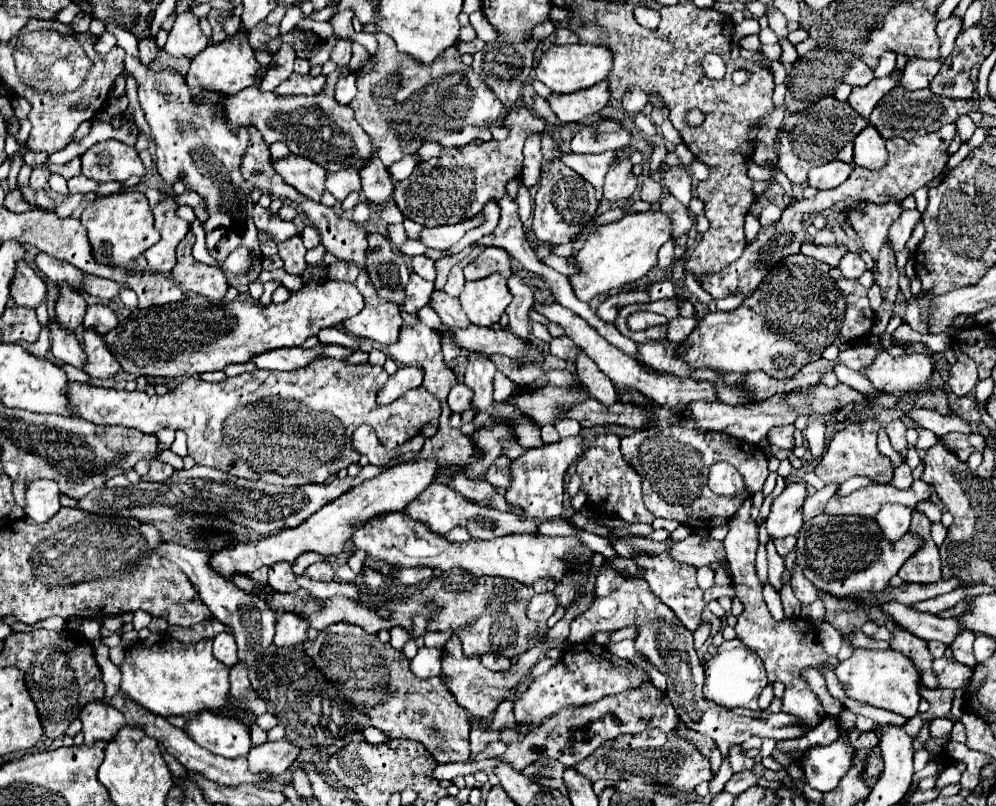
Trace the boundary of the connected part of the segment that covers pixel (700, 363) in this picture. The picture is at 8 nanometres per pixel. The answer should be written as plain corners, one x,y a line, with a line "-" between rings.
792,255
780,261
768,277
760,283
760,289
748,301
744,301
736,311
716,311
706,313
696,329
680,343
680,357
692,369
714,369
718,373
754,373
764,371
772,379
794,377
806,363
812,363
822,357
822,351
828,345
842,345
856,339
866,337
876,325
876,313
872,311
866,289
858,283
858,279
844,279
840,275
832,275
832,267
810,259
806,255

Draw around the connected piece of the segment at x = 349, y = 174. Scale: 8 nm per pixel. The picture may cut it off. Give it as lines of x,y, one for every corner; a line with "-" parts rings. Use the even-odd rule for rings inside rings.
342,169
340,173
330,173
326,179
326,191
330,191
338,203
342,203
352,191
362,191
360,175
352,169

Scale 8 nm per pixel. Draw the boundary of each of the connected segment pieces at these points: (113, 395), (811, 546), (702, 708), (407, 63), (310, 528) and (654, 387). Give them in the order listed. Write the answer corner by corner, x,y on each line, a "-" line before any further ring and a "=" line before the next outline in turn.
318,357
308,367
288,373
258,369
254,373
224,379
220,383
206,383
200,377
186,377
164,397
148,397
142,391
126,393
96,387
90,383
68,381
68,409
74,417
86,419
94,425
124,425
136,427
142,433
156,433
164,427
182,429
188,435
188,455
194,457
198,465
216,467
232,473
234,477
244,477
250,481
260,479
272,485
298,487
308,483
324,483
340,469
358,463
360,455
350,447
350,437
358,425
372,425
378,433
380,443
386,449
394,451
420,433
420,429
428,423
428,413
438,413
440,403
424,387
408,391
392,405
378,407
376,393
380,387
384,387
384,381
388,381
388,373
380,365
346,365
340,359
=
822,513
800,529
796,561
818,591
830,593
832,597
860,597
864,593
884,591
904,561
916,553
916,547
920,547
920,539
912,533
906,533
890,545
874,519
=
604,569
604,573
598,573
598,577
596,577
596,589
594,589
592,605
578,617
582,617
582,625
570,627
568,641
572,641
572,645
584,643
600,631
618,631
622,627
636,625
638,627
638,635
634,639
636,653
640,657
648,659
650,663
654,663
668,677
666,695
668,695
670,703
674,705
678,717
682,719
682,723
686,727
694,729
702,735
712,737
718,743
718,749
722,751
724,759
730,757
730,745
740,745
740,743
748,741
750,737
784,741
784,739
802,737
804,733
810,731
794,715
784,713
784,711
770,713
768,719
752,719
752,717
736,715
736,713
728,711
726,707
722,707
714,701
708,701
702,693
704,665
700,663
698,653
694,649
692,633
688,633
688,629
684,625
680,625
674,611
668,605
664,605
650,591
650,587
644,579
616,577
616,573
608,573
608,569
=
376,33
378,53
356,73
358,93
350,101
360,127
380,147
378,157
384,165
394,165
406,155
416,153
422,143
438,143
444,133
460,131
466,125
490,129
500,121
502,103
488,89
488,85
462,63
462,55
456,45
456,55
436,57
430,65
420,65
412,57
400,57
396,45
386,33
=
434,459
406,461
400,465
394,465
394,467
386,469
384,473
380,473
378,477
372,477
372,479
364,481
362,485
350,489
348,493
340,495
336,501
330,501
328,505
324,505
324,509
320,509
320,513
314,513
312,517
308,517
308,521
304,521
296,529
284,529
284,531
264,537
256,543
254,541
238,543
232,549
218,551
218,553
214,553
210,565
214,567
216,573
230,579
236,573
250,575
252,571
260,569
262,565
272,565
276,561
294,561
300,553
306,553
306,551
316,551
326,557
338,555
338,553
342,553
342,549
344,549
346,541
350,539
352,529
356,525
362,525
364,521
372,519
380,513
406,509
432,483
434,475
436,475
=
552,303
552,305
548,305
548,307
544,307
544,305
534,305
534,309
536,309
538,313
542,313
542,315
546,315
552,323
558,323
558,325
564,327
566,335
600,367
600,371
604,371
604,373
612,379
620,393
619,396
623,394
624,391
628,391
628,389
636,389
636,391
644,393
646,397
650,397
654,403
658,403
658,405
668,405
668,407
686,407
686,405
690,405
690,403
694,403
694,401
706,401
706,403
718,401
718,395
716,395
718,389
716,389
716,385
712,385
712,383
708,383
708,381
696,381
696,379
690,379
690,377
680,379
680,377
676,377
676,375
672,375
672,373
656,371
656,369
652,369
652,367
648,367
648,365
638,363
634,357
630,357
630,355
626,355
624,351
620,351
620,349
616,349
614,345
610,345
610,343
608,343
604,337
600,337
582,317
574,315
570,309
558,305
558,303

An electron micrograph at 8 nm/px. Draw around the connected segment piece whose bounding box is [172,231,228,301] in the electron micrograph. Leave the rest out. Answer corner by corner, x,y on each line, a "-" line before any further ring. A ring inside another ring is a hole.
190,231
176,249
176,265
172,269
172,277
176,283
182,285
182,289
202,295
210,301
222,301
228,291
228,281
224,277
224,271
220,267
204,265
194,261
190,255
190,247
194,245
194,233

